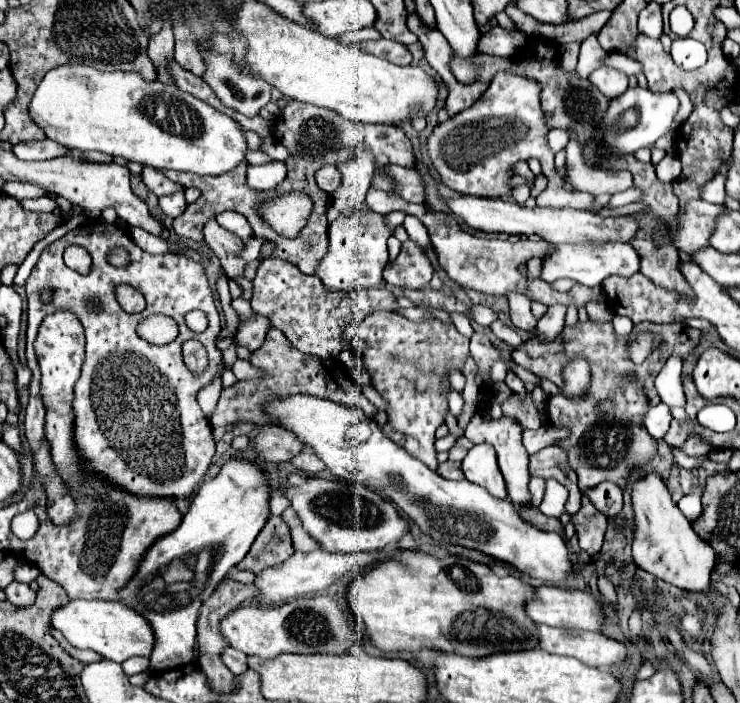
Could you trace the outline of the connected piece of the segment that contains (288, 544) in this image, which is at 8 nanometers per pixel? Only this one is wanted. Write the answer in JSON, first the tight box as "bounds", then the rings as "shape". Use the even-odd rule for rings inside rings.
{"bounds":[238,516,294,574],"shape":[[[270,516],[266,526],[254,540],[250,552],[238,564],[238,568],[256,574],[258,570],[266,570],[270,566],[284,562],[286,558],[290,558],[290,554],[294,554],[290,528],[286,526],[286,522],[282,522],[280,516]],[[278,522],[280,522],[280,542],[278,542]]]}

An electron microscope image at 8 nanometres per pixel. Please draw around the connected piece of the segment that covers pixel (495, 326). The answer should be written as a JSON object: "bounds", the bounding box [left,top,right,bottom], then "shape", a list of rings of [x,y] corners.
{"bounds":[490,320,522,349],"shape":[[[500,320],[494,321],[490,325],[490,329],[498,339],[502,340],[513,349],[517,349],[518,346],[522,344],[522,340],[520,340],[520,336],[516,334],[515,329]]]}

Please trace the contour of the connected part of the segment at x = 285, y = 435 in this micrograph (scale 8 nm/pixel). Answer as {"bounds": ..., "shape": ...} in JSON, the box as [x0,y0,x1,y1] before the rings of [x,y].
{"bounds":[254,426,304,462],"shape":[[[260,426],[260,434],[254,438],[254,448],[266,462],[288,462],[304,450],[302,442],[280,426]]]}

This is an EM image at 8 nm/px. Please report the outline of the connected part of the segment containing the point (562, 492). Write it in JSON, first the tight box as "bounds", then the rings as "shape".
{"bounds":[540,480,568,518],"shape":[[[548,480],[546,482],[546,494],[544,494],[544,500],[540,504],[540,512],[544,512],[546,516],[560,518],[560,514],[564,512],[566,498],[568,498],[568,490],[560,482]]]}

